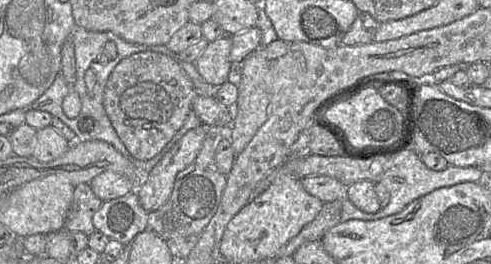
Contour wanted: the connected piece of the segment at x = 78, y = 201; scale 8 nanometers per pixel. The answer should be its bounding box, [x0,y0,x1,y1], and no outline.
[64,184,103,236]

